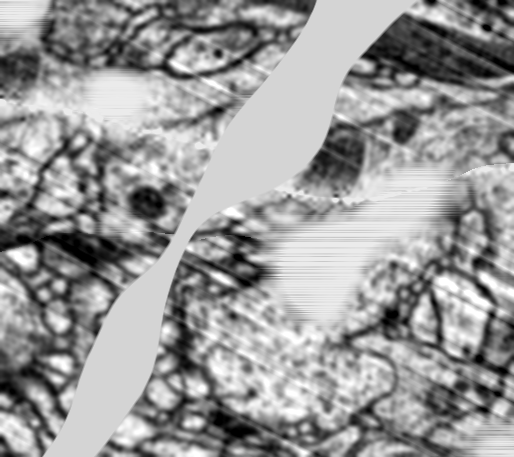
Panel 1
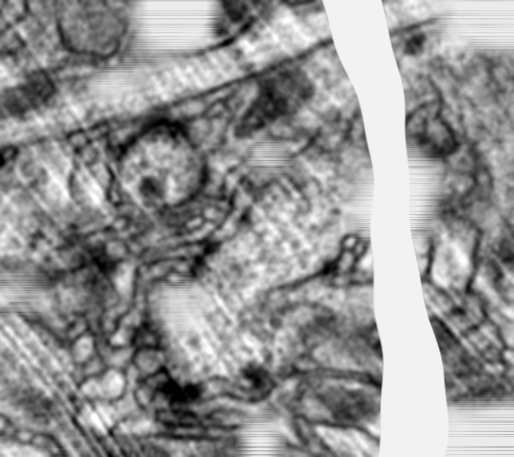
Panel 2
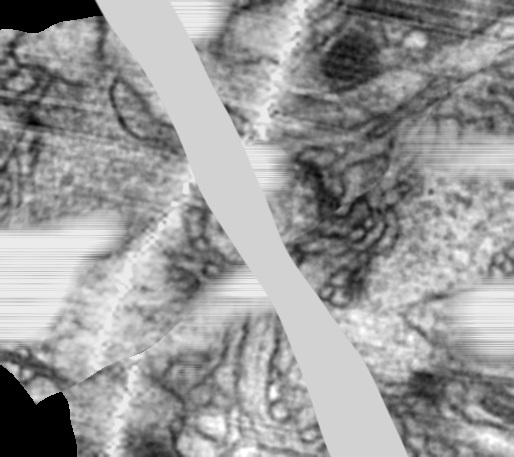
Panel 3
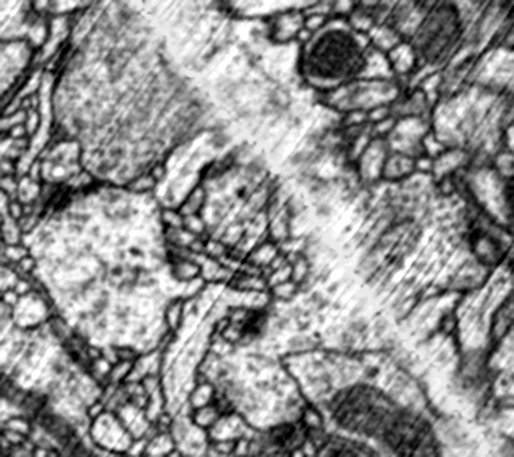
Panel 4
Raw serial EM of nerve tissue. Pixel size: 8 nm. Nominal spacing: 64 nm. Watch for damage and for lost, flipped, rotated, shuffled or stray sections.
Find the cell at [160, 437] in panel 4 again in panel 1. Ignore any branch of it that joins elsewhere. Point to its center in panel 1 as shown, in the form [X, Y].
[162, 448]

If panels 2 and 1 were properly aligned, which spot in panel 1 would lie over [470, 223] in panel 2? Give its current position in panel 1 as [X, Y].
[483, 290]

